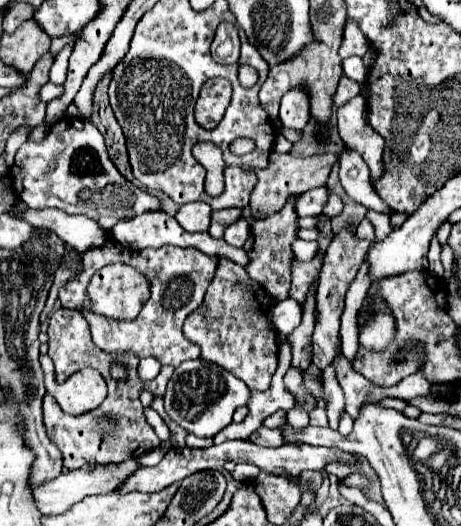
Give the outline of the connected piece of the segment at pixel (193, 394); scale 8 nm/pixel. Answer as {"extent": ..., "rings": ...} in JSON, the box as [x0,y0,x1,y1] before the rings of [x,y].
{"extent":[164,358,250,438],"rings":[[[198,358],[198,360],[186,360],[180,366],[176,366],[164,394],[164,410],[186,432],[200,438],[212,438],[232,422],[234,410],[238,406],[244,406],[248,398],[250,390],[240,378],[232,376],[228,370],[220,368],[218,364]]]}

